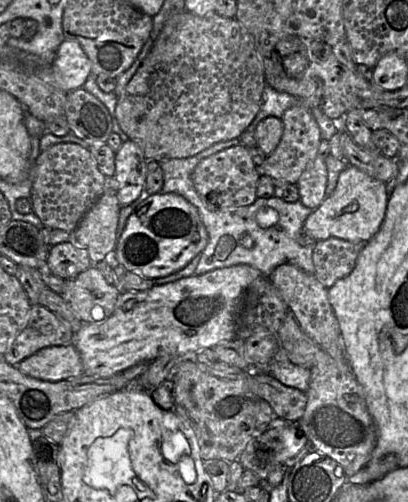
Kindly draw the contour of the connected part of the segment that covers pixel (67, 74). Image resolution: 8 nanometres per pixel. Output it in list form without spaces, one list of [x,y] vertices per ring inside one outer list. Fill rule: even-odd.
[[[70,39],[64,40],[59,46],[53,66],[56,81],[65,91],[83,88],[92,73],[91,60],[82,46]]]

